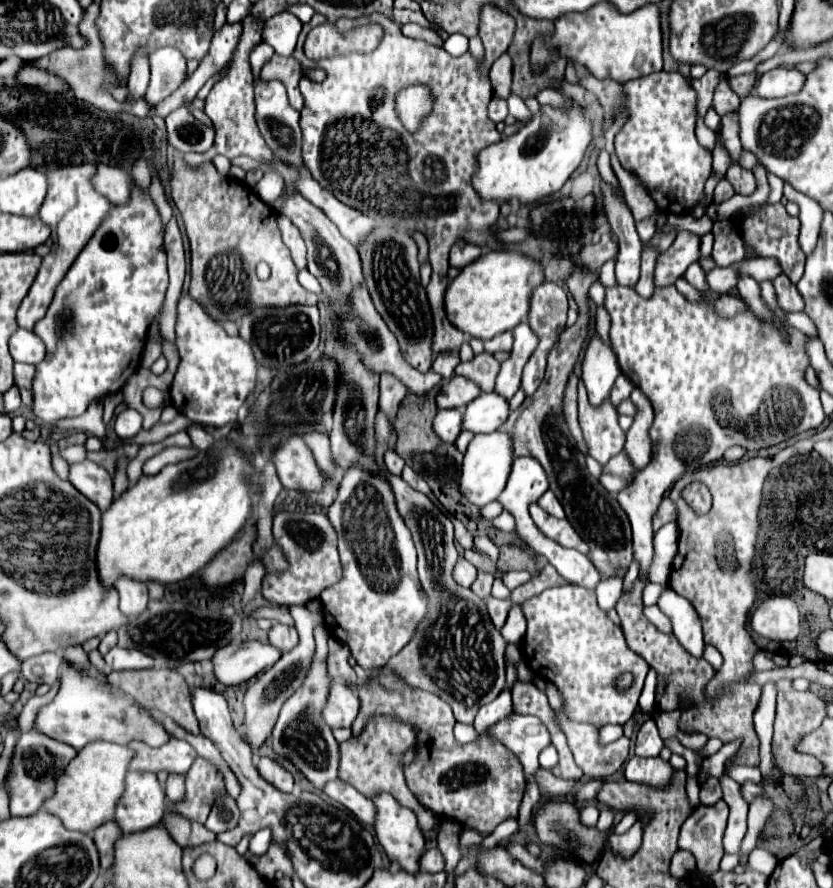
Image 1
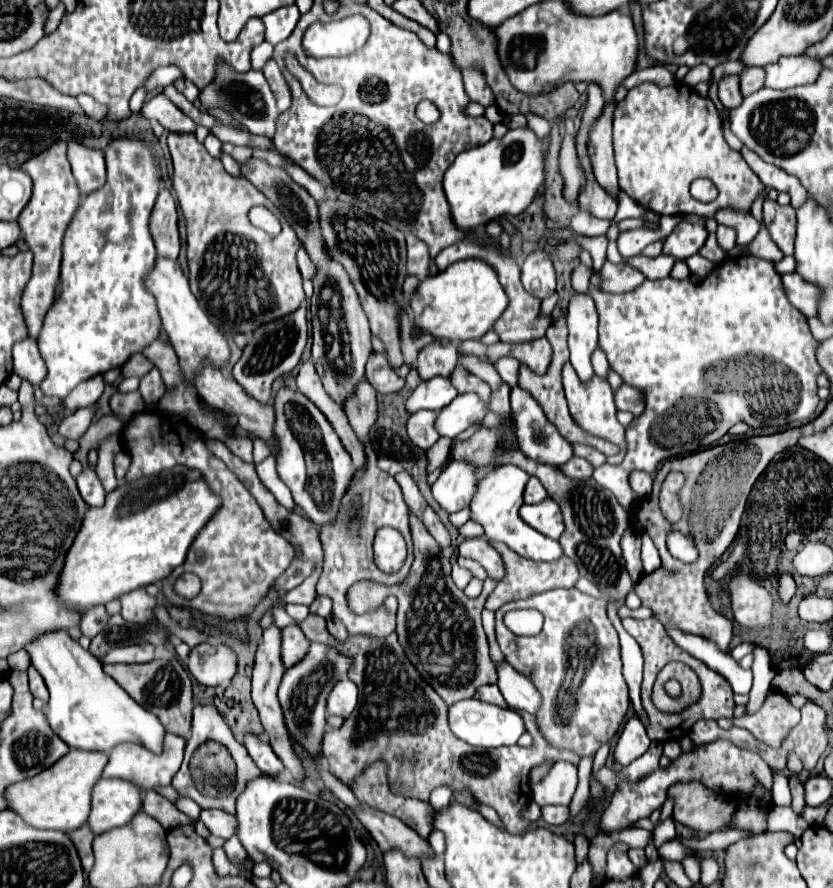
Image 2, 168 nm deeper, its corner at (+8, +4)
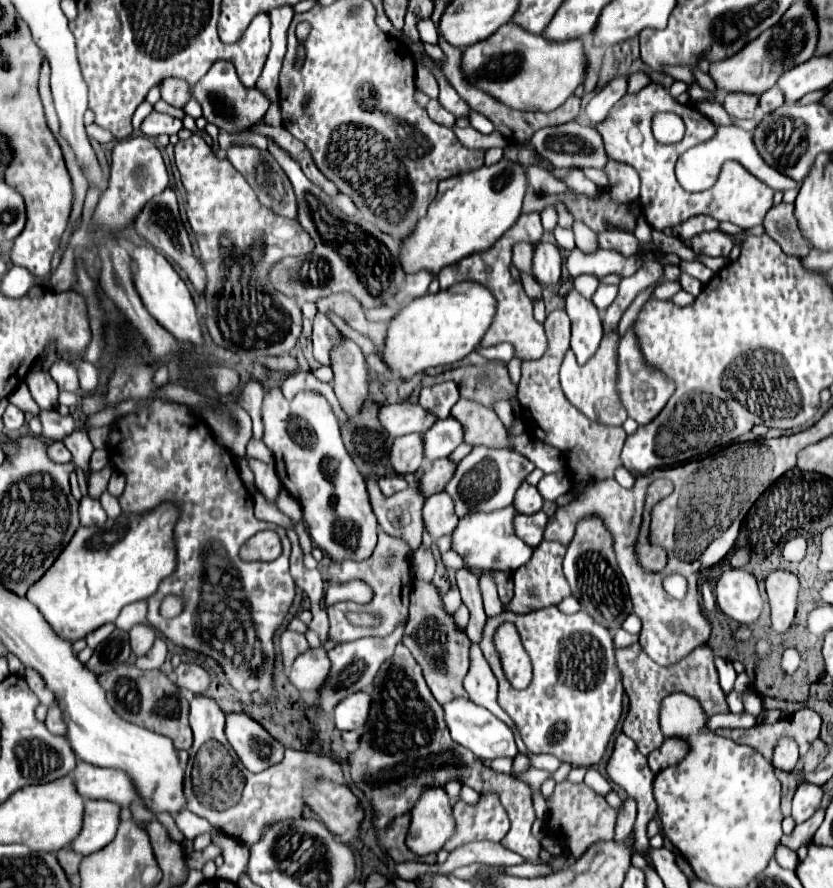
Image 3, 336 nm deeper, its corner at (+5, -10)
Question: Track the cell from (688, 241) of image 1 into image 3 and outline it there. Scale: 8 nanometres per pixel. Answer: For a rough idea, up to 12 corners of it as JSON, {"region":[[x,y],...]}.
{"region":[[720,230],[692,238],[698,256],[728,256],[734,240]]}

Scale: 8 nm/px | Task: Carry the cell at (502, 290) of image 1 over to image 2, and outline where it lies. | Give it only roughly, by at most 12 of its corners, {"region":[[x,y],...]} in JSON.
{"region":[[483,260],[419,282],[415,338],[481,338],[507,304]]}

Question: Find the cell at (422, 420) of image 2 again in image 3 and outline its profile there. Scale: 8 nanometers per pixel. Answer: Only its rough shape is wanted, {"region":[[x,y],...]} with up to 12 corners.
{"region":[[420,432],[394,440],[390,462],[396,472],[418,472],[424,462]]}

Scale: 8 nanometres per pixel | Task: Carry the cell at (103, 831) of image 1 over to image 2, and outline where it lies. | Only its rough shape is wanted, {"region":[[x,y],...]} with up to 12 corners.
{"region":[[87,826],[69,832],[83,870],[93,866],[93,832]]}

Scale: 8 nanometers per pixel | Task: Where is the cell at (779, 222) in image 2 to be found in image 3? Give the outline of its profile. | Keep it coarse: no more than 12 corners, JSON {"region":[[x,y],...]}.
{"region":[[794,204],[770,208],[764,230],[784,254],[802,258],[810,246],[794,218]]}

